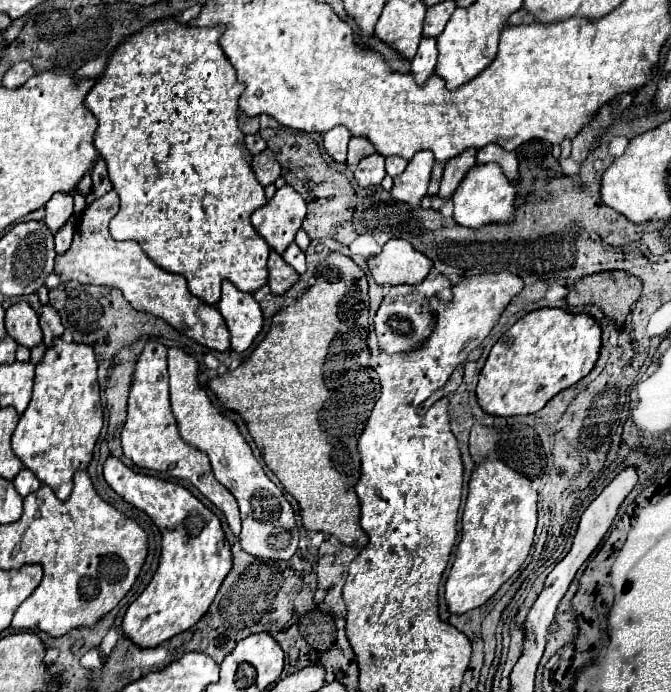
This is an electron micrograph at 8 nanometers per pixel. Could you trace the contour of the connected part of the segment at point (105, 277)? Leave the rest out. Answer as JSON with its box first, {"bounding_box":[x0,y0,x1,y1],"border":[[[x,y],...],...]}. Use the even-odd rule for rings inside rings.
{"bounding_box":[55,192,231,352],"border":[[[107,192],[105,196],[97,198],[85,212],[83,216],[79,218],[77,226],[75,226],[75,238],[73,238],[73,244],[71,248],[63,254],[63,256],[57,256],[55,260],[55,270],[63,276],[63,278],[69,278],[69,280],[77,280],[81,284],[97,284],[97,286],[115,286],[123,292],[125,300],[129,300],[129,304],[135,308],[135,310],[145,310],[149,314],[155,314],[159,318],[163,318],[167,324],[171,324],[177,332],[189,336],[191,340],[199,342],[201,346],[207,346],[211,350],[217,350],[217,352],[227,352],[231,350],[231,344],[229,344],[229,332],[227,332],[227,326],[223,324],[223,316],[219,314],[219,310],[215,306],[209,306],[205,302],[201,302],[199,298],[195,298],[187,284],[185,284],[185,278],[179,276],[179,274],[171,274],[171,272],[165,272],[163,268],[157,268],[155,264],[151,264],[151,260],[145,256],[145,252],[139,248],[137,242],[117,242],[113,240],[113,236],[109,234],[109,222],[111,218],[117,214],[119,210],[119,196],[117,192]]]}

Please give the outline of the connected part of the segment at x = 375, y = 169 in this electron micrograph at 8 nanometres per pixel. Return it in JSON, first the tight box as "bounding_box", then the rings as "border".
{"bounding_box":[355,154,385,186],"border":[[[371,154],[363,158],[355,170],[355,180],[359,186],[377,186],[385,178],[385,164],[383,156]]]}

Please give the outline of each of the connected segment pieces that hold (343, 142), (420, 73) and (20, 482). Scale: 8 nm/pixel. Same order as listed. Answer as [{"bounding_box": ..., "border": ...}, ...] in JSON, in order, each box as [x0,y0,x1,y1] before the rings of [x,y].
[{"bounding_box":[323,126,351,164],"border":[[[335,126],[333,130],[325,132],[325,138],[323,138],[325,150],[339,164],[345,164],[345,160],[347,160],[349,138],[351,138],[351,132],[345,126]]]},{"bounding_box":[411,38,437,84],"border":[[[423,38],[415,58],[411,60],[411,74],[417,84],[425,84],[435,72],[437,64],[437,46],[433,38]]]},{"bounding_box":[13,468,41,498],"border":[[[23,468],[17,476],[15,476],[15,480],[13,480],[13,484],[15,484],[15,488],[17,488],[17,492],[25,498],[27,494],[31,494],[31,492],[37,492],[39,488],[41,488],[41,482],[39,482],[39,478],[31,472],[31,470],[27,470],[27,468]]]}]

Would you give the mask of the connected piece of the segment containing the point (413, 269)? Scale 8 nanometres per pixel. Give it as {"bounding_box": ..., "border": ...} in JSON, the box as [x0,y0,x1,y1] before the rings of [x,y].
{"bounding_box":[367,240,433,284],"border":[[[389,240],[379,256],[367,260],[367,266],[377,284],[419,284],[433,264],[407,240]]]}

